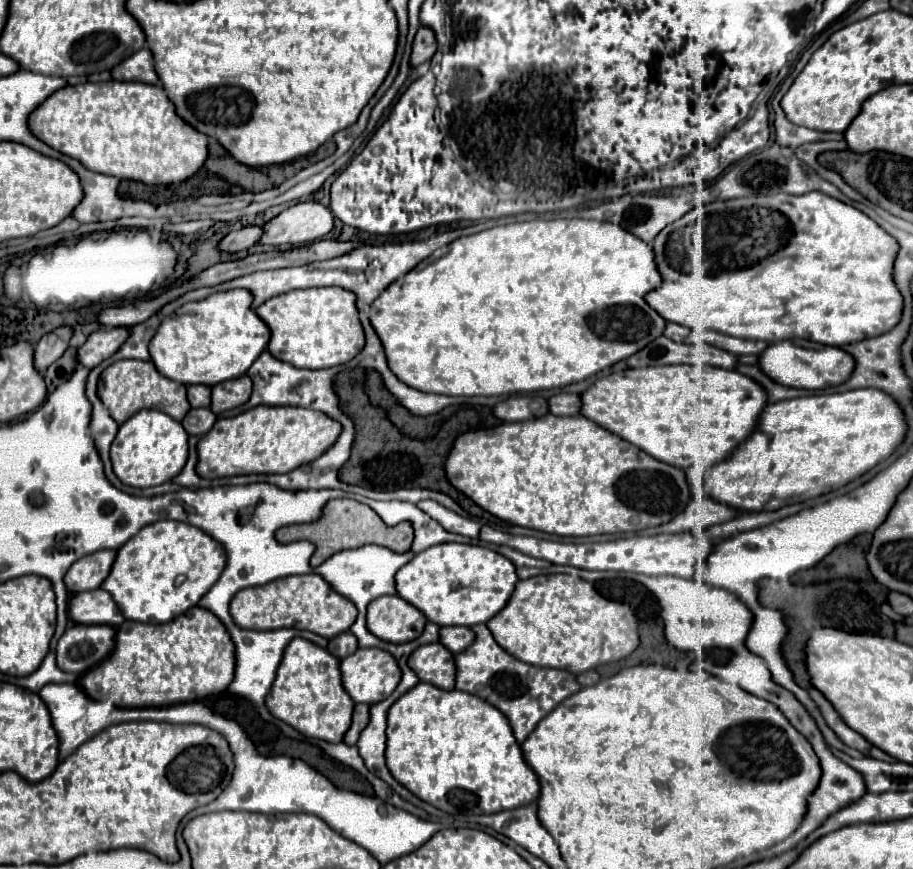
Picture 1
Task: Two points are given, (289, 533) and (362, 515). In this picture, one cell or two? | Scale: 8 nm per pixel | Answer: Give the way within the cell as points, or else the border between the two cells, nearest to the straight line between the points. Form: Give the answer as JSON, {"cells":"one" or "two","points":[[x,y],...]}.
{"cells":"one","points":[[328,535]]}

